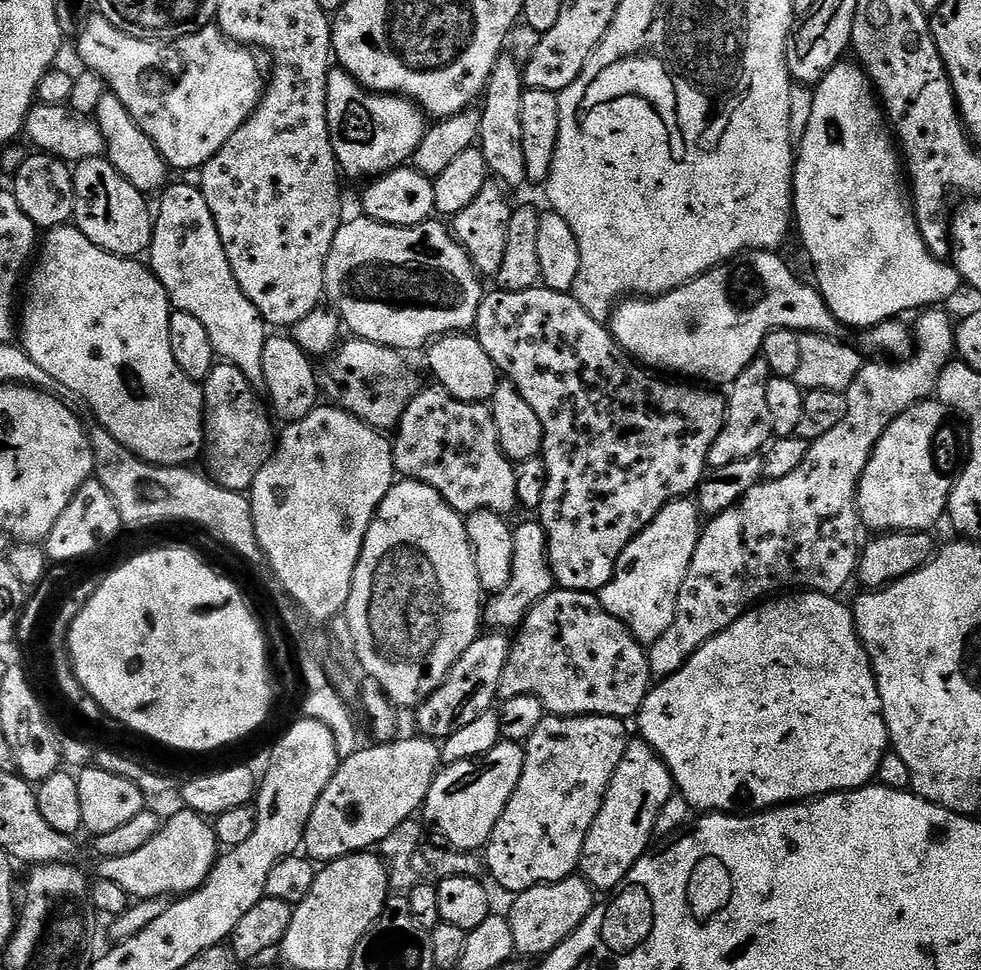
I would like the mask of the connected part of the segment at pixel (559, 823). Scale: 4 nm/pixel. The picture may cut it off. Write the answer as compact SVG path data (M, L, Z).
M545 715L542 726L538 726L538 730L534 730L534 734L526 742L522 778L518 778L518 786L514 790L510 802L506 802L506 810L502 810L502 814L498 818L498 822L494 826L494 830L482 852L483 859L486 861L486 872L489 872L496 879L498 887L505 888L506 891L512 892L511 894L519 894L539 884L553 884L559 880L564 880L579 869L580 855L582 854L582 846L586 842L586 834L590 830L590 826L594 826L594 818L598 818L598 810L602 806L606 790L614 778L614 770L618 770L618 762L622 762L622 754L626 750L630 739L630 733L624 729L624 724L623 719L615 716Z

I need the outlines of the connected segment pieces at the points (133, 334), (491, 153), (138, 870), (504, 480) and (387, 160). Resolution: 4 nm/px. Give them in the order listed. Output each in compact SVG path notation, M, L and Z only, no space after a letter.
M63 224L57 228L47 229L45 238L38 248L38 255L34 260L34 267L26 280L28 297L23 297L22 311L18 316L18 340L26 354L54 378L66 393L73 392L80 400L85 400L92 407L92 412L97 416L99 427L104 428L122 446L126 446L136 456L141 456L146 462L161 466L188 466L193 463L196 455L203 453L206 448L206 433L204 430L204 393L193 381L185 378L180 372L178 362L174 362L174 350L170 350L170 318L173 306L168 299L168 291L160 284L159 278L152 273L151 267L140 265L141 261L126 256L115 256L90 242L82 230L72 224Z
M501 54L494 62L494 70L490 74L488 85L482 93L478 147L480 153L486 158L486 166L489 173L499 183L507 186L509 189L516 188L520 183L525 183L528 180L528 175L526 174L526 154L522 154L522 94L525 87L524 73L520 63L512 55Z
M179 811L174 813L169 820L167 817L161 823L158 834L154 834L154 838L150 838L150 842L146 842L146 846L142 846L142 850L134 850L125 856L109 856L101 859L95 875L99 879L109 880L122 886L122 890L137 901L183 898L190 892L197 892L208 881L208 875L212 873L212 867L216 865L218 859L216 830L205 817L199 816L197 812Z
M431 386L425 392L420 392L411 397L406 406L406 410L400 419L400 427L395 429L394 443L392 445L392 457L396 463L396 471L403 479L417 480L426 486L430 486L434 491L449 504L455 512L467 514L469 512L477 512L478 510L490 510L491 512L498 512L501 514L509 514L508 512L517 511L518 505L516 503L516 487L514 480L516 478L516 470L513 461L509 460L504 455L504 451L500 449L500 443L496 437L496 427L494 426L494 418L492 417L492 409L487 403L477 402L475 400L459 400L454 398L449 392L445 392L439 386Z
M336 66L328 74L328 129L341 173L345 177L353 176L354 179L360 180L363 176L375 178L407 165L424 137L426 117L411 100L407 100L404 96L369 92L351 74Z

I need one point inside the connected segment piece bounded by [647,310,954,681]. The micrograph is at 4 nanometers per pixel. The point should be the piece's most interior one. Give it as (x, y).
(802, 532)

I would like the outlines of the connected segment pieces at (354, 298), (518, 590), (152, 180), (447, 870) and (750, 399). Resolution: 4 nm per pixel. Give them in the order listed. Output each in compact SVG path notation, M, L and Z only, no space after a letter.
M429 218L409 228L399 228L398 226L383 224L377 220L359 219L352 220L349 224L348 221L341 223L338 234L334 238L334 246L330 246L330 254L326 258L326 270L324 271L324 290L327 303L331 305L336 315L340 317L343 327L347 331L348 328L352 331L349 333L353 337L369 340L387 348L394 348L401 354L407 354L407 352L414 351L415 348L421 348L421 350L427 349L430 342L439 337L449 334L464 334L469 330L475 329L478 310L480 309L480 303L482 303L486 295L486 288L480 285L482 283L480 273L476 271L475 266L472 264L472 259L468 257L464 247L452 235L447 223L441 222L436 218Z
M535 519L528 520L525 524L515 525L512 537L514 566L510 570L510 582L506 582L501 592L489 595L482 608L483 623L492 630L519 629L531 608L554 590L552 571L548 565L548 539L544 527Z
M104 95L102 102L98 102L94 119L102 130L102 138L106 145L106 158L123 174L126 182L130 182L130 186L134 186L142 193L151 194L156 191L159 193L169 183L170 169L167 162L154 146L154 142L150 142L148 135L140 129L138 122L134 122L134 118L130 116L126 106L117 96Z
M410 819L402 822L402 826L398 826L394 833L388 835L378 846L379 853L388 866L389 883L393 889L407 894L415 885L437 885L446 878L481 875L482 860L479 855L458 852L448 846L440 848L432 844L422 844L424 832L426 833L425 827L419 821Z
M762 358L750 361L746 367L730 382L732 388L726 392L728 409L722 422L722 430L718 438L714 438L714 446L710 446L708 468L715 470L722 466L730 466L730 462L742 462L742 458L759 456L767 449L773 439L770 426L770 410L765 402L766 386L772 380L770 366Z

